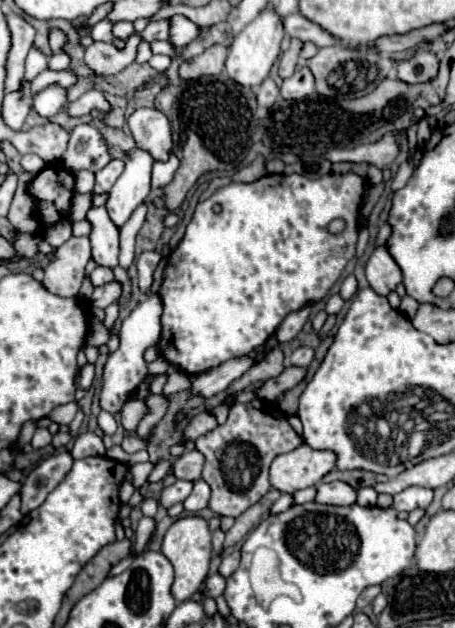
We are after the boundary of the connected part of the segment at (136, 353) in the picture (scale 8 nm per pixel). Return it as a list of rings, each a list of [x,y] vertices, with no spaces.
[[[150,294],[126,320],[122,320],[122,330],[120,330],[120,346],[116,352],[112,352],[106,360],[104,366],[104,386],[100,394],[100,406],[102,410],[116,414],[122,410],[124,402],[130,398],[130,392],[140,384],[140,380],[146,376],[146,362],[142,358],[142,352],[150,348],[152,344],[158,342],[162,326],[160,326],[160,316],[162,316],[162,306],[158,294]]]

